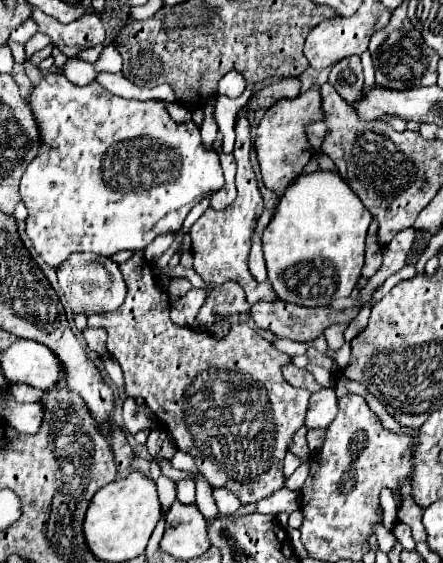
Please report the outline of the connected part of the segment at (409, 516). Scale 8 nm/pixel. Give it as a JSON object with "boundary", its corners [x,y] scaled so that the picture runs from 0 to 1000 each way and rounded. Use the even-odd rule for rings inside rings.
{"boundary":[[[914,854],[910,858],[910,897],[905,897],[905,904],[901,904],[901,925],[910,925],[910,929],[919,929],[923,936],[932,936],[928,943],[932,943],[932,954],[937,954],[937,961],[959,961],[964,954],[959,954],[959,936],[955,936],[955,929],[950,929],[950,918],[955,918],[955,904],[950,901],[941,901],[937,897],[937,890],[932,890],[932,876],[928,876],[928,858],[923,854]]]}

